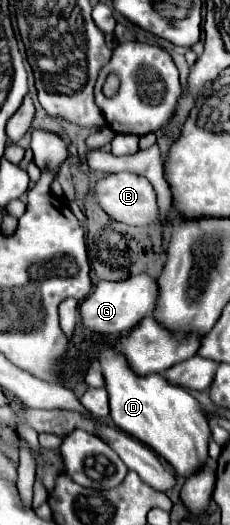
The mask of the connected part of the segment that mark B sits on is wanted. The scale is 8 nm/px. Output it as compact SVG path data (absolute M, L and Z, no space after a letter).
M118 172L118 174L108 174L96 184L96 200L102 208L106 208L106 214L110 218L130 224L130 226L154 226L158 222L158 204L156 204L156 192L152 184L132 172Z

